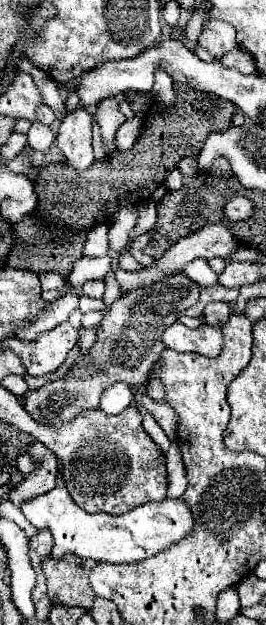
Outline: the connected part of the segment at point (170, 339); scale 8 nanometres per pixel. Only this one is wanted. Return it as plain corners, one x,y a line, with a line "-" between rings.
175,322
163,332
163,344
175,352
195,352
213,358
221,354
223,332
221,326
201,324
199,328
191,330
181,322

